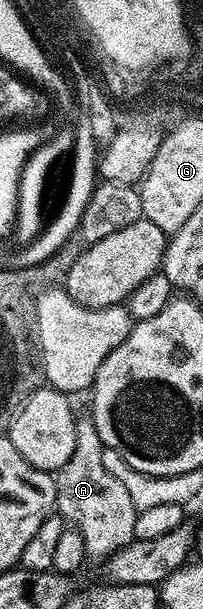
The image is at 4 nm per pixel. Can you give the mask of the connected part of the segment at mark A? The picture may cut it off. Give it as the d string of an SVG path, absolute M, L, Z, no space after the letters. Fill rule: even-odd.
M90 417L75 419L77 444L73 444L73 456L54 475L55 504L64 523L70 524L85 540L85 548L92 559L106 560L131 542L136 541L136 510L129 491L105 468L102 460L104 449L101 436Z

